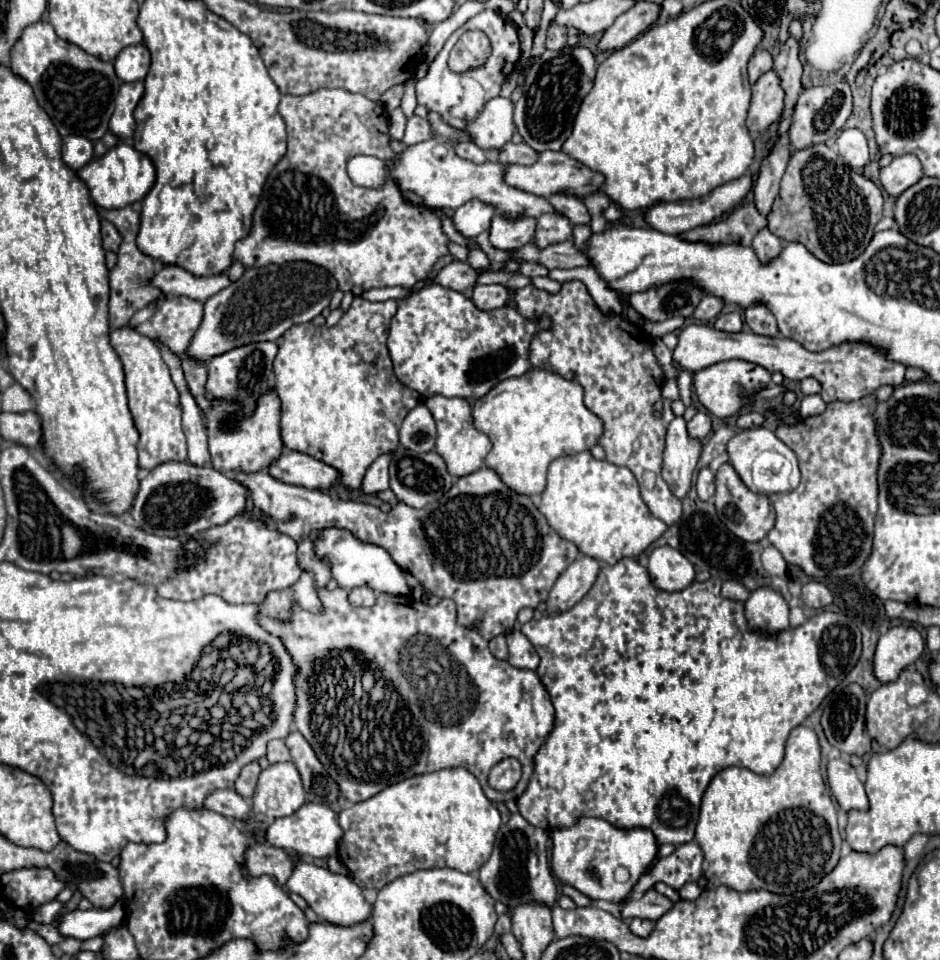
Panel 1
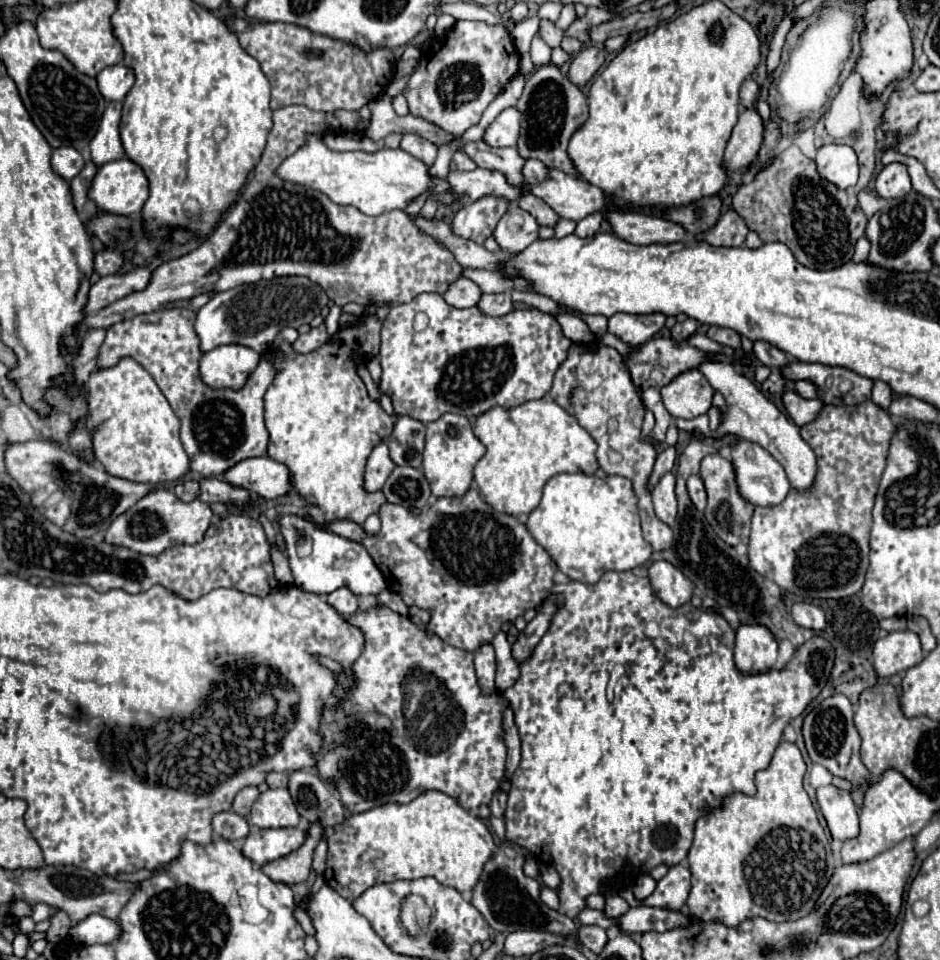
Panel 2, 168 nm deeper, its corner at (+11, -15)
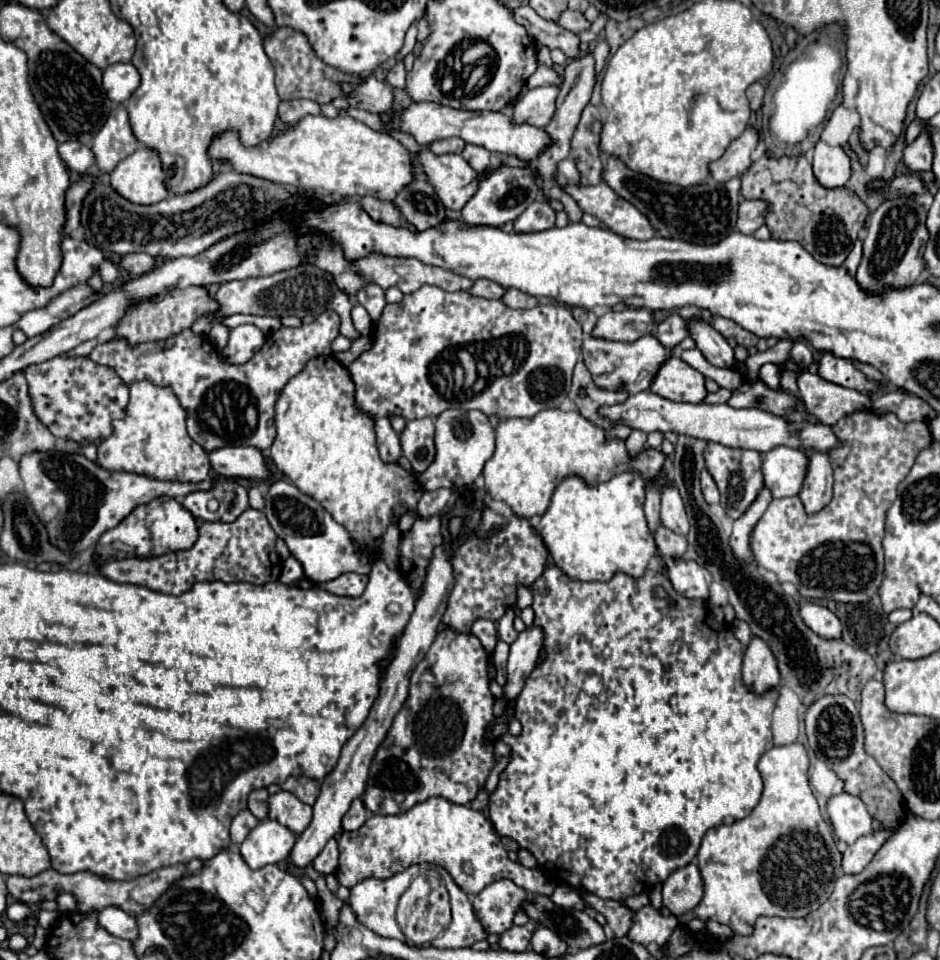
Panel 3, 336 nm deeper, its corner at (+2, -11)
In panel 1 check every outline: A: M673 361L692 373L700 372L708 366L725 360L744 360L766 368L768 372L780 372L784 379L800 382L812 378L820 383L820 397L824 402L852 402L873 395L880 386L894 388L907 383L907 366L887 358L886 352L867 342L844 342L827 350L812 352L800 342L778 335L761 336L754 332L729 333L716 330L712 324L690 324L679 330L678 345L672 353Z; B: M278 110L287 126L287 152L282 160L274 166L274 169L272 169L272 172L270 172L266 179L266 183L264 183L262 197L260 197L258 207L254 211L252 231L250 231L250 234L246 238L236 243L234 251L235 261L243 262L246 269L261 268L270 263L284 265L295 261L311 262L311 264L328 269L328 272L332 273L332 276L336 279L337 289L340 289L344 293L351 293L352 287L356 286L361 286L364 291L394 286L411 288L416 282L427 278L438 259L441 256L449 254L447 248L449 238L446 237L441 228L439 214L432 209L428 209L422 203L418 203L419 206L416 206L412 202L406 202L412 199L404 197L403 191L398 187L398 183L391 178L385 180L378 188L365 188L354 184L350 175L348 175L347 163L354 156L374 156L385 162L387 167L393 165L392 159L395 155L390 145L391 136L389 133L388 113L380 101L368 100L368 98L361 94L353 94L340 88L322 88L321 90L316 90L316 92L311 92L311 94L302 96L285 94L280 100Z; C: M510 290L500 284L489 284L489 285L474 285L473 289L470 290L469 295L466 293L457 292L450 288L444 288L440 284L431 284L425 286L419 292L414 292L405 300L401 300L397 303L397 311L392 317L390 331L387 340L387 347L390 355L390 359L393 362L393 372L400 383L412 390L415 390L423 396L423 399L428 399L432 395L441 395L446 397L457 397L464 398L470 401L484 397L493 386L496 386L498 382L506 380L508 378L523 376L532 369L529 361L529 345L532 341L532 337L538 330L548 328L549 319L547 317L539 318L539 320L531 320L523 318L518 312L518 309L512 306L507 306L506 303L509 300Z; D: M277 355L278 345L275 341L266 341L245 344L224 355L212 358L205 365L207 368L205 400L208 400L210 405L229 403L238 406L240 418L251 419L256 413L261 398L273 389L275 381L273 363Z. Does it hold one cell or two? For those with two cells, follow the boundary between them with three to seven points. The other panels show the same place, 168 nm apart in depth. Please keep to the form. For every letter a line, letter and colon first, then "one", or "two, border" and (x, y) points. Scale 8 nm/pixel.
A: one
B: one
C: two, border (469, 294), (471, 301), (479, 309), (488, 310), (505, 305)
D: one

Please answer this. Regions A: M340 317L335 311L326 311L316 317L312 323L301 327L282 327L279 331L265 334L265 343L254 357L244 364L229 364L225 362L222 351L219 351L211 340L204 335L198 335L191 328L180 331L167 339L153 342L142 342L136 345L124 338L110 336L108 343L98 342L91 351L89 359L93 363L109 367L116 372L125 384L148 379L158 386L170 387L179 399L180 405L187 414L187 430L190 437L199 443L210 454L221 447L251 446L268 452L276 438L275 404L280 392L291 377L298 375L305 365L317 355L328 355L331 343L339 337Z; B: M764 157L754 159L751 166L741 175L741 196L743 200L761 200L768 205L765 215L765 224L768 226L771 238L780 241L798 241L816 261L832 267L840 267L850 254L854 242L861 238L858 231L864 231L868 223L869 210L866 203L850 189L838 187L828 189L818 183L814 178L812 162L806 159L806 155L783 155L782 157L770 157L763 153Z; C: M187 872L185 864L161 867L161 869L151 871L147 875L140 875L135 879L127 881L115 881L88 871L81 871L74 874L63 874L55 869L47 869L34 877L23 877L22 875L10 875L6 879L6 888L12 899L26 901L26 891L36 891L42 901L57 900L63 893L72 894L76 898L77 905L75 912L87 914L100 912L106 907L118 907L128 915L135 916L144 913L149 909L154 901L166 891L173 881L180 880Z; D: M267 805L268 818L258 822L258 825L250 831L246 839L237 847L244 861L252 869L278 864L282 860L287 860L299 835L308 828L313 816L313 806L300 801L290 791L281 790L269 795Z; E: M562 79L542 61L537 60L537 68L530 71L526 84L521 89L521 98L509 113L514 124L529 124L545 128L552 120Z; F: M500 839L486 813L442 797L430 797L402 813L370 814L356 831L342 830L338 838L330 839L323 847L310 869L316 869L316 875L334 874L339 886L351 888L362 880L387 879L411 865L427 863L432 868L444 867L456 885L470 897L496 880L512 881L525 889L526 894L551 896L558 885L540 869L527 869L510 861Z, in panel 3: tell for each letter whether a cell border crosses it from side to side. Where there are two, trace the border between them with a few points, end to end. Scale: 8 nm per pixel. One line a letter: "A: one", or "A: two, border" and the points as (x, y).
A: one
B: one
C: one
D: two, border (268, 818), (284, 824), (298, 836)
E: two, border (558, 86), (553, 84), (534, 86), (522, 95)
F: two, border (337, 838), (338, 863), (334, 873)

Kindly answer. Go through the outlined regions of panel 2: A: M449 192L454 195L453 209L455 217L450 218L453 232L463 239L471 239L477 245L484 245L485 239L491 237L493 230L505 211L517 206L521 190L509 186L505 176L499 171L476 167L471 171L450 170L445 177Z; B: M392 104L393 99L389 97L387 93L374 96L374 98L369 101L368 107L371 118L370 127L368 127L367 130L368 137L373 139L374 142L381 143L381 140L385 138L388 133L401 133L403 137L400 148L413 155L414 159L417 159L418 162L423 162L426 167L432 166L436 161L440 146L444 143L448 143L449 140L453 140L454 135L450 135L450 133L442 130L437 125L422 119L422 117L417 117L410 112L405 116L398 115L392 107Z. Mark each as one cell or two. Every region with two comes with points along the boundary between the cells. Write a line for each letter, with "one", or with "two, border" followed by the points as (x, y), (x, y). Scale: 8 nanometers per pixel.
A: two, border (511, 206), (509, 201), (503, 196), (485, 194), (455, 209)
B: two, border (403, 134), (419, 134), (440, 145)

